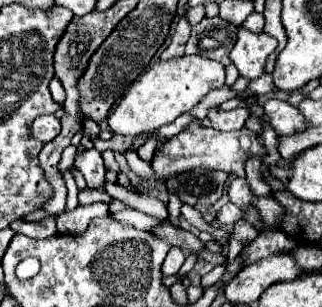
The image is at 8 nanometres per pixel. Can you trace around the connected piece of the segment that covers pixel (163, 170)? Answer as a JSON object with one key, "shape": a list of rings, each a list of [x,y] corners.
{"shape":[[[192,119],[178,135],[172,139],[166,139],[160,145],[160,151],[154,153],[154,159],[150,161],[152,169],[160,177],[174,177],[176,173],[184,173],[190,169],[214,169],[232,173],[234,177],[244,177],[244,161],[248,155],[266,155],[264,145],[260,145],[256,133],[242,127],[238,131],[216,131],[212,127],[202,127],[200,119]]]}

